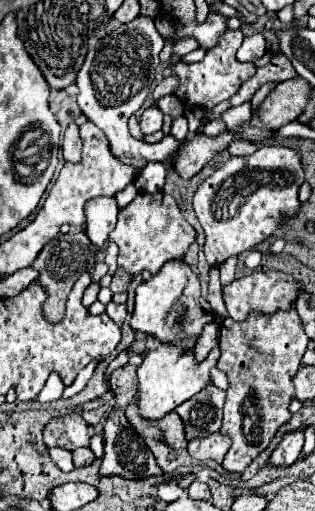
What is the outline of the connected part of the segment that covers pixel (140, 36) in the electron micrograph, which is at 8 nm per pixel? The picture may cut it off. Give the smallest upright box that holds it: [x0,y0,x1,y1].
[76,16,184,170]

